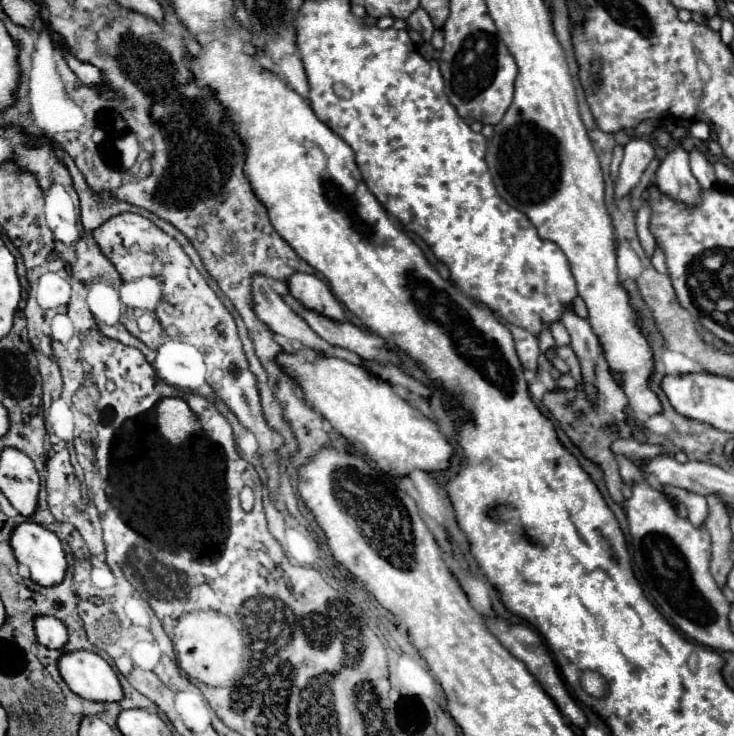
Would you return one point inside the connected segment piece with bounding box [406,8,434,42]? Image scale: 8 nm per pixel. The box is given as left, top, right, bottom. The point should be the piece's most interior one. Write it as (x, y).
(420, 21)

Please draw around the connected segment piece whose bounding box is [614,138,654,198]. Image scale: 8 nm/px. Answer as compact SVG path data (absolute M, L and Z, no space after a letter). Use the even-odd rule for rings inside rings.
M634 138L624 146L624 160L620 164L620 176L616 180L614 198L624 198L638 186L642 172L654 158L654 146L644 138Z

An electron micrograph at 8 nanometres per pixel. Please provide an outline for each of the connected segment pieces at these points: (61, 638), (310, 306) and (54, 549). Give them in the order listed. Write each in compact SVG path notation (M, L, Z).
M36 616L34 618L34 630L36 630L38 642L46 648L60 650L68 640L66 626L54 616Z
M292 274L292 278L288 280L288 290L306 310L316 310L318 314L324 314L334 322L346 322L344 308L334 298L326 282L316 278L314 274Z
M24 520L10 536L16 560L30 568L30 576L40 586L52 586L64 578L66 558L58 536L42 524Z

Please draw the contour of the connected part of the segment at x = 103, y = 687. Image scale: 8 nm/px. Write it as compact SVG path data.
M62 652L58 658L58 670L68 688L86 700L114 702L122 698L122 686L116 672L96 652Z

